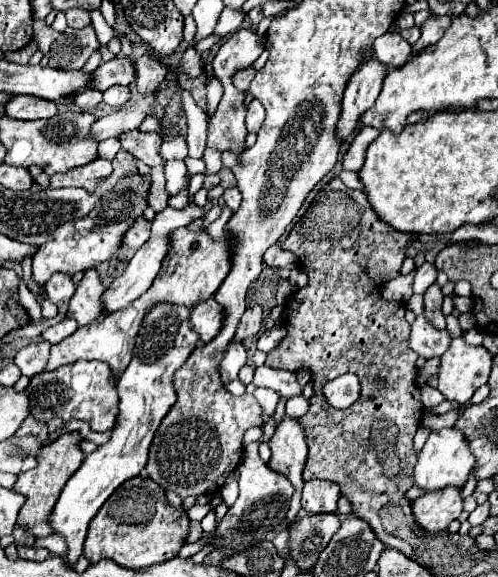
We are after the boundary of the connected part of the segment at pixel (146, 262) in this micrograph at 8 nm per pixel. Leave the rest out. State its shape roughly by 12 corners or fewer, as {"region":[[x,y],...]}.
{"region":[[207,207],[157,213],[149,241],[105,291],[105,313],[125,309],[151,287],[171,235]]}

